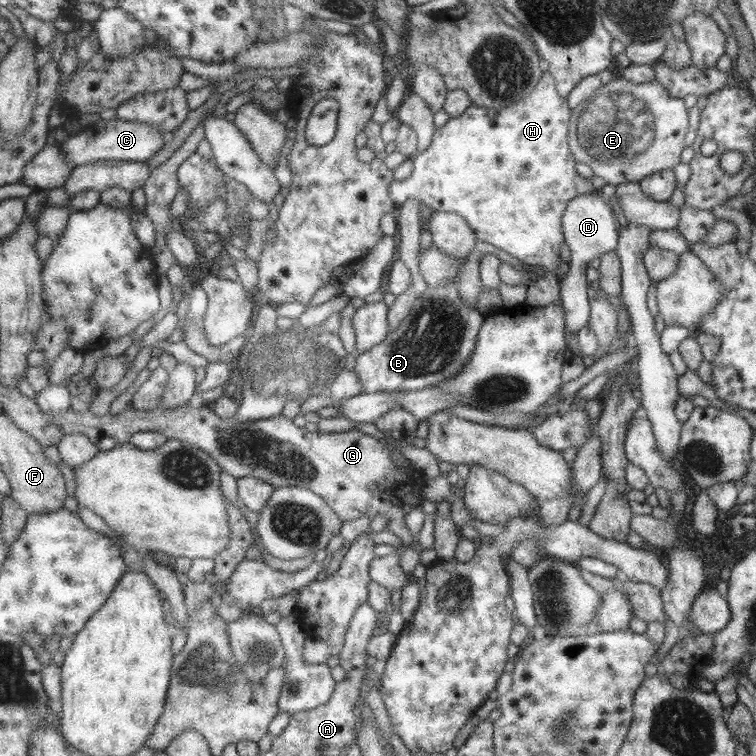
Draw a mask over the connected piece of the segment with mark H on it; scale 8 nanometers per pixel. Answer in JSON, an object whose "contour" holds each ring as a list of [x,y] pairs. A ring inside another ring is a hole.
{"contour":[[[548,71],[542,72],[541,78],[535,83],[533,90],[519,102],[511,106],[504,106],[499,110],[481,106],[468,106],[459,116],[449,117],[441,127],[436,128],[433,131],[432,139],[430,140],[427,151],[424,153],[418,153],[415,155],[414,164],[415,169],[413,175],[409,179],[405,179],[403,182],[394,181],[391,183],[391,198],[394,199],[395,204],[400,207],[407,203],[409,200],[419,199],[419,201],[426,203],[433,211],[441,212],[455,212],[459,214],[461,218],[466,220],[474,230],[474,234],[477,236],[477,240],[493,245],[493,247],[507,252],[511,256],[514,256],[521,263],[529,264],[533,266],[541,266],[545,271],[552,272],[556,275],[560,272],[558,267],[559,247],[564,242],[561,218],[563,212],[567,207],[567,204],[575,196],[585,195],[593,193],[593,186],[591,180],[581,178],[576,174],[575,160],[573,154],[569,151],[567,144],[567,125],[569,120],[571,109],[566,105],[565,99],[559,96],[559,93],[555,90],[554,80]]]}

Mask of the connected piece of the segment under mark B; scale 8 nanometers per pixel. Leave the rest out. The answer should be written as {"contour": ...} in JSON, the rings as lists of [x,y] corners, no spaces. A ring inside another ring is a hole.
{"contour":[[[454,282],[443,287],[427,287],[402,325],[381,344],[357,358],[354,371],[361,379],[363,393],[416,391],[453,377],[469,361],[483,321],[485,316],[461,303]]]}

